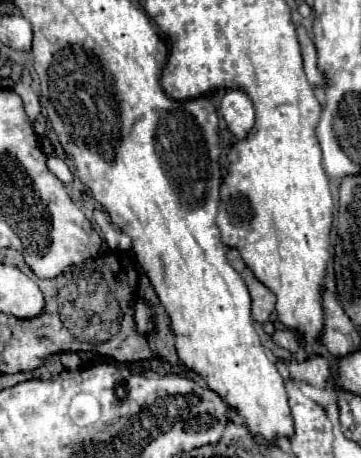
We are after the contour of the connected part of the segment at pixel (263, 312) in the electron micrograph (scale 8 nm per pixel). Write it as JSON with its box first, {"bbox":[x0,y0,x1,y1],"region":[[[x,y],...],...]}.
{"bbox":[227,249,275,323],"region":[[[227,249],[227,261],[233,265],[233,269],[237,269],[237,273],[241,273],[243,281],[249,287],[251,299],[253,299],[253,309],[251,309],[251,317],[259,323],[265,323],[271,319],[273,311],[275,311],[275,295],[271,289],[267,289],[253,273],[251,269],[243,263],[241,255],[237,249]]]}

